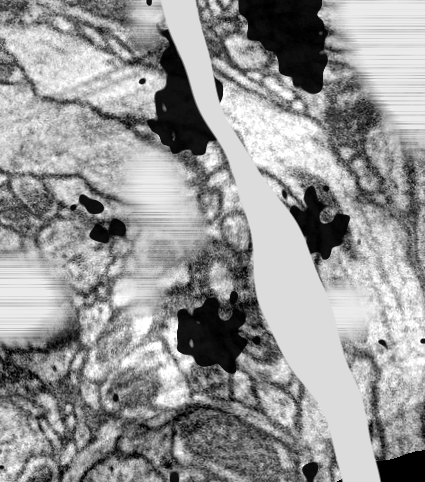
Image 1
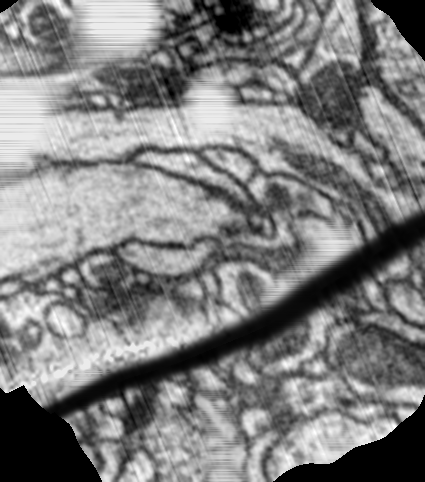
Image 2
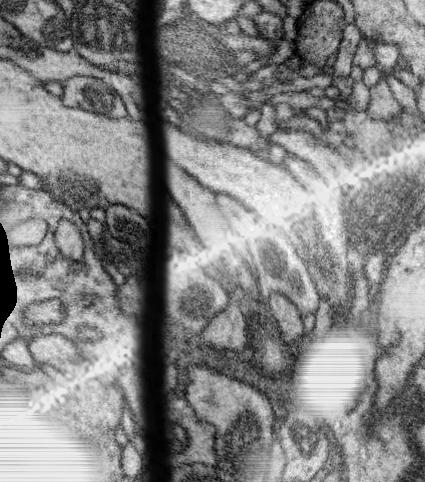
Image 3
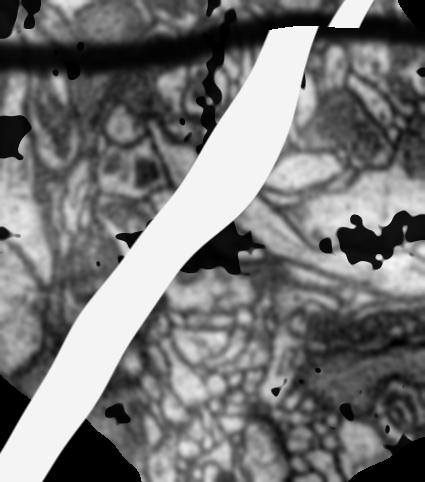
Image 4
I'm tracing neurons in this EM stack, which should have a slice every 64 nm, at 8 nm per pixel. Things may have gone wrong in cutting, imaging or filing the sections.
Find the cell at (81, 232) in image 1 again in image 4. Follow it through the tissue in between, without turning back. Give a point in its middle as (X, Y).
(336, 61)

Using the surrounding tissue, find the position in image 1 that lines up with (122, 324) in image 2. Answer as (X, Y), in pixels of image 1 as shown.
(23, 238)

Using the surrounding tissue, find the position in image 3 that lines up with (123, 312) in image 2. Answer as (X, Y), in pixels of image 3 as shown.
(126, 265)

